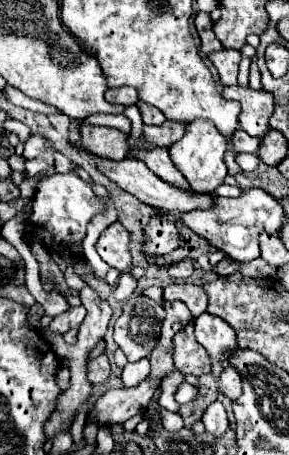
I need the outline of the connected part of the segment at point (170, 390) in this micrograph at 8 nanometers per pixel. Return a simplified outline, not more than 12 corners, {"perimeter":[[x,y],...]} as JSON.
{"perimeter":[[178,369],[160,383],[160,405],[168,411],[180,409],[174,399],[184,375]]}

